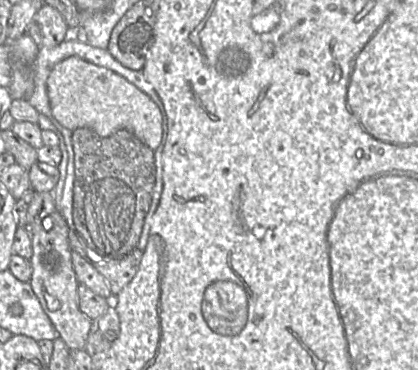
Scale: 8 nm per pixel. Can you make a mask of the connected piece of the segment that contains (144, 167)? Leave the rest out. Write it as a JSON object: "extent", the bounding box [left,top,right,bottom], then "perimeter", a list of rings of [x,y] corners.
{"extent":[60,128,156,263],"perimeter":[[[78,128],[72,131],[72,147],[75,173],[70,203],[72,208],[60,209],[69,228],[71,250],[92,263],[124,257],[137,247],[151,205],[156,181],[154,151],[126,129],[118,130],[108,137],[100,137],[90,128]]]}

